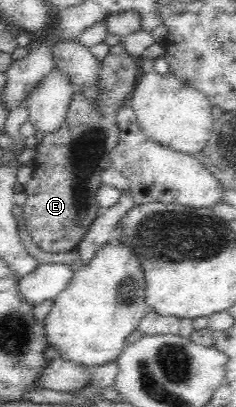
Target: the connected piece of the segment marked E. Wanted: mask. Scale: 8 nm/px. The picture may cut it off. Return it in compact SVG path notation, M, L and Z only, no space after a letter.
M123 38L116 45L108 47L106 57L98 62L95 74L96 93L93 98L82 90L76 90L66 117L62 125L50 133L44 133L40 141L34 147L36 151L36 163L34 163L34 178L26 182L22 188L26 195L26 202L22 206L22 225L32 238L32 243L44 252L68 252L78 248L88 227L98 217L95 212L97 199L93 195L93 187L100 183L100 171L111 164L111 154L120 140L120 128L118 115L122 107L129 102L130 95L134 92L137 80L141 77L141 57L130 53L126 49Z

